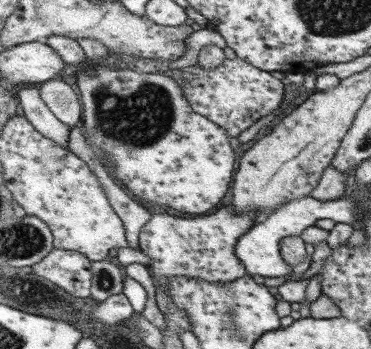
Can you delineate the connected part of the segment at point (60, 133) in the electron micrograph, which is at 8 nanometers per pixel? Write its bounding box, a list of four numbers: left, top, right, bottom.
[16,85,72,149]

